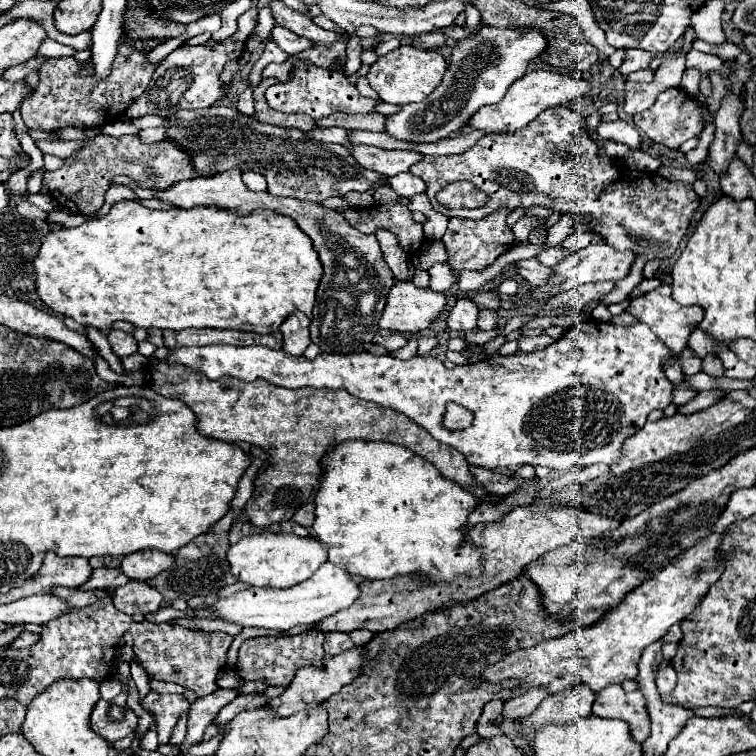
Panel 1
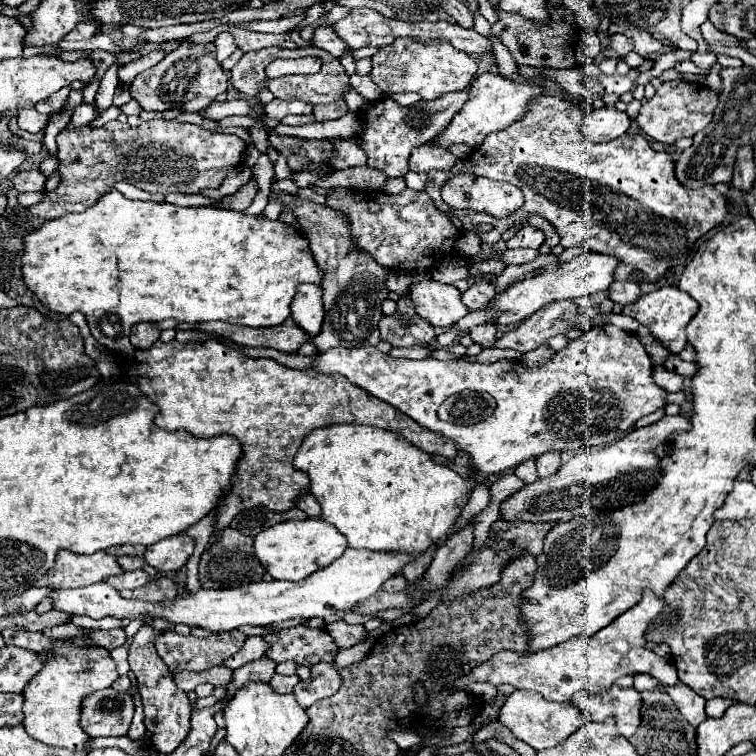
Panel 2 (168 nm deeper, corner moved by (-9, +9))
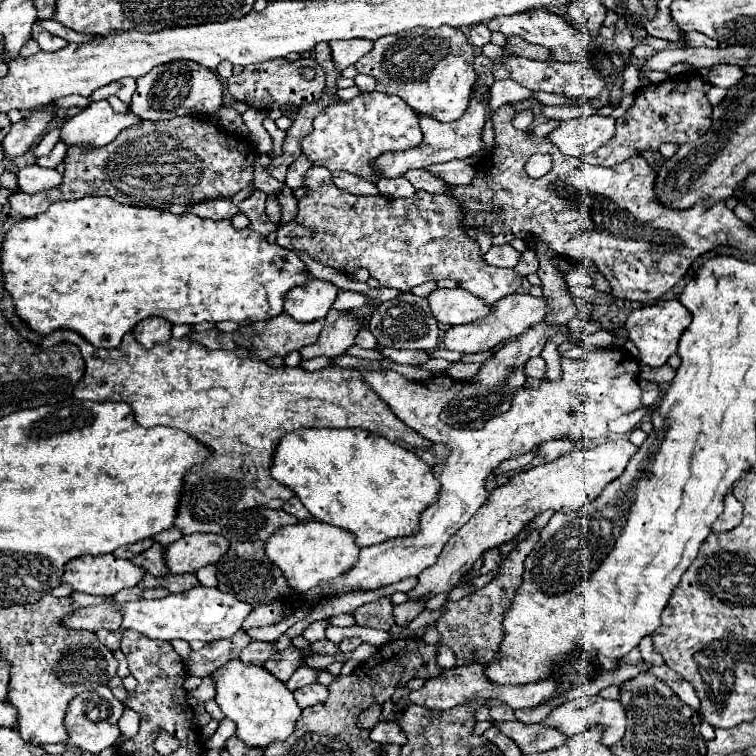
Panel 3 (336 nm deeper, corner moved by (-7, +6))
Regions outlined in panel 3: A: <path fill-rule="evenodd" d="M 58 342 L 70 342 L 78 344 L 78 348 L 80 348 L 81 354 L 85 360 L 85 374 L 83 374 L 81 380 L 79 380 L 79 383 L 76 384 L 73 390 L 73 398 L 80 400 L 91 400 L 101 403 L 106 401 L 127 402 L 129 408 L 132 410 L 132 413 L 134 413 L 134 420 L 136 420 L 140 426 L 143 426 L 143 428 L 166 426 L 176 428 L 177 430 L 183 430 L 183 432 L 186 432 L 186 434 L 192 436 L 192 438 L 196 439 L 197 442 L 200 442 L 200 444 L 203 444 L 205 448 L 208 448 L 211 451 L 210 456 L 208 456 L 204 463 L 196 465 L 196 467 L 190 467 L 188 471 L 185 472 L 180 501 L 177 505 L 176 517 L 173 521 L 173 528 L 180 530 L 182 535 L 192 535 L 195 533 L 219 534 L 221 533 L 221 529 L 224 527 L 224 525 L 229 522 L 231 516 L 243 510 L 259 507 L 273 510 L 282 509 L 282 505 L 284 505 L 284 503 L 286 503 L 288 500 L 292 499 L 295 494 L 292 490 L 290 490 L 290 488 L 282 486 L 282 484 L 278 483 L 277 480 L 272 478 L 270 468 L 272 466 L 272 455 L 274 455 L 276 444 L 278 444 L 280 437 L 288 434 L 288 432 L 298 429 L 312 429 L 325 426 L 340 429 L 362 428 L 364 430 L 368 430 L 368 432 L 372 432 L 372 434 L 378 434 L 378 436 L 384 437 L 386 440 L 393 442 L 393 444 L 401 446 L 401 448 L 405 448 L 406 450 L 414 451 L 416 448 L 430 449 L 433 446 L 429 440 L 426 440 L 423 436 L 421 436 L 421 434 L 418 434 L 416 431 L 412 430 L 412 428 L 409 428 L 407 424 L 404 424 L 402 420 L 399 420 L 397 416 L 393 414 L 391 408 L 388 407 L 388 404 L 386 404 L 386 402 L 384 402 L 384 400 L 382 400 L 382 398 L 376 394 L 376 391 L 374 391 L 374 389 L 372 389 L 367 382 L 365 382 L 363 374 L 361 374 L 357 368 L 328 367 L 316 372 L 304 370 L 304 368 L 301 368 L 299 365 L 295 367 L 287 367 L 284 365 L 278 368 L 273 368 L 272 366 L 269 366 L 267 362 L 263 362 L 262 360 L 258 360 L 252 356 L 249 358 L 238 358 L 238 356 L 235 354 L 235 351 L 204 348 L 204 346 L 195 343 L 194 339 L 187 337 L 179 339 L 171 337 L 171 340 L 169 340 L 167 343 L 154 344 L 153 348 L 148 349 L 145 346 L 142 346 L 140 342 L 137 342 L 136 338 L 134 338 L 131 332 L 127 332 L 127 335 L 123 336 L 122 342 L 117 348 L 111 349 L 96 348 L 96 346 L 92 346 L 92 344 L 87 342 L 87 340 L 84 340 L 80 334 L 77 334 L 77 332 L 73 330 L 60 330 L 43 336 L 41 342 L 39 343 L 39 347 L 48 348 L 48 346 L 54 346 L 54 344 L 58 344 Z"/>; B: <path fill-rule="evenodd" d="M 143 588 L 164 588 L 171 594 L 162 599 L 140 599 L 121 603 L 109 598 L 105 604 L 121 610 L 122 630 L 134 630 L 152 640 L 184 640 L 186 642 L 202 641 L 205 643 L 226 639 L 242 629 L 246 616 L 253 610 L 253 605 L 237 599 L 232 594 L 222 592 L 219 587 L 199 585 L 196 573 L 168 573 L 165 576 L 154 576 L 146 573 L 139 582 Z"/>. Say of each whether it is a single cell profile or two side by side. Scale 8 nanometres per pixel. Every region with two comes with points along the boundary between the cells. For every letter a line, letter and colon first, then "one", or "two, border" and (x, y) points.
A: one
B: two, border (198, 585), (195, 584), (188, 589), (171, 594)

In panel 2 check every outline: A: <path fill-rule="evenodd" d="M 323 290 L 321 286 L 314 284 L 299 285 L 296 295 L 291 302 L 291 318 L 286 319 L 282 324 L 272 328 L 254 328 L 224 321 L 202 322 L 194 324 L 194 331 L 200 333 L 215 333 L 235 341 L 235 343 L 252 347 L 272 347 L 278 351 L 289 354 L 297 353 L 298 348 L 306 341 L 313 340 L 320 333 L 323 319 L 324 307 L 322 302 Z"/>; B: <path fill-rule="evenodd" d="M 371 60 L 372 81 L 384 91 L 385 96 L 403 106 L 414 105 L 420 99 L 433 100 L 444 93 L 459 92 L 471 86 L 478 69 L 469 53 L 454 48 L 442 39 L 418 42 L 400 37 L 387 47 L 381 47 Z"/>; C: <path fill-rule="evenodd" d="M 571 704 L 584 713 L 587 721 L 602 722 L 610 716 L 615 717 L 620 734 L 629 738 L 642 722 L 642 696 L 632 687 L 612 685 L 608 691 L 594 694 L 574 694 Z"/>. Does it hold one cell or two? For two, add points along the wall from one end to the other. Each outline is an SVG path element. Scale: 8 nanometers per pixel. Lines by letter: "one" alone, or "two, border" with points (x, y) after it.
A: two, border (292, 318), (301, 329), (309, 339)
B: two, border (385, 94), (388, 92), (406, 92), (410, 90), (417, 92), (422, 98)
C: one

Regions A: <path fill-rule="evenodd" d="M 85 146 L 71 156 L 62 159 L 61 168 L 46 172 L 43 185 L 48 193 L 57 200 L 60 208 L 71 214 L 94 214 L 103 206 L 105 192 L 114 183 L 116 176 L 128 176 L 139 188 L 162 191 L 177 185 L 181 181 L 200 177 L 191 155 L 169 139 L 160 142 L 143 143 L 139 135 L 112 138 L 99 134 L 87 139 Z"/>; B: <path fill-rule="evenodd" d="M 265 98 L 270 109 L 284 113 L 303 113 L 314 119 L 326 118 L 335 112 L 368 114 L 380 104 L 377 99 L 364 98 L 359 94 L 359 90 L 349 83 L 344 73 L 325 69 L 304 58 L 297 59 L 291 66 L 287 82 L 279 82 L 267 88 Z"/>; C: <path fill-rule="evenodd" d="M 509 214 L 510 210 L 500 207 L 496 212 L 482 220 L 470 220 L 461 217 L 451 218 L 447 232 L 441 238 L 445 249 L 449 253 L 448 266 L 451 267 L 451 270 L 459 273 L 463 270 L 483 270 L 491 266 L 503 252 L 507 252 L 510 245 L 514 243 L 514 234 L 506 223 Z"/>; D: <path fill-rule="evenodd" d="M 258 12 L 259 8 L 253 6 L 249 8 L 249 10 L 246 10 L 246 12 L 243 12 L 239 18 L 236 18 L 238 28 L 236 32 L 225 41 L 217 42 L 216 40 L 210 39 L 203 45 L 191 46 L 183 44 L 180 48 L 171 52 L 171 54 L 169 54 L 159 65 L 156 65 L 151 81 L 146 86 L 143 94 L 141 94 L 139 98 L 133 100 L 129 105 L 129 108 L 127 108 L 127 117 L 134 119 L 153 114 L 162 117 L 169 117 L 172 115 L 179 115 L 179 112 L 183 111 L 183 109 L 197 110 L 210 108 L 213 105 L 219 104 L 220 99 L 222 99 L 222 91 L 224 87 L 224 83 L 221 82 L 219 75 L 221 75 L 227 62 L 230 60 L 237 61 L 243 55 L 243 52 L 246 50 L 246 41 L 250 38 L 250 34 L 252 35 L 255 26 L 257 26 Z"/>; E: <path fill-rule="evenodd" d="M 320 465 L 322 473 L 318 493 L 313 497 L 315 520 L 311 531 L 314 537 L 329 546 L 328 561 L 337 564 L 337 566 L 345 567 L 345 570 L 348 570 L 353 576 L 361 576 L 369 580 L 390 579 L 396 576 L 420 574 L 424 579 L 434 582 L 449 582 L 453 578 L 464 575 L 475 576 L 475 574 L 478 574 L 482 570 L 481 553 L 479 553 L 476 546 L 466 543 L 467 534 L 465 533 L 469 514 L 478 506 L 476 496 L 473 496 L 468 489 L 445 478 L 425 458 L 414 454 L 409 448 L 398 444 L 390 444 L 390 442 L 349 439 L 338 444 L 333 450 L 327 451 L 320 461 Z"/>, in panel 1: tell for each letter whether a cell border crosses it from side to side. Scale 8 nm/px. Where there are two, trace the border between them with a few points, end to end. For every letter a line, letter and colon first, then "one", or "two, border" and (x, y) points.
A: one
B: one
C: one
D: one
E: one

